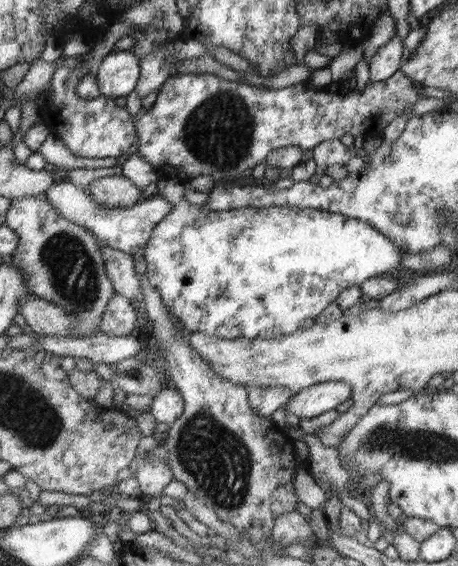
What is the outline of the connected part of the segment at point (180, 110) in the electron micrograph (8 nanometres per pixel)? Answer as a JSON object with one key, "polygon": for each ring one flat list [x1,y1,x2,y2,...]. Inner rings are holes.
{"polygon":[[398,70,392,77,388,77,384,81,378,81,378,83,367,83,365,88,360,91,362,95,358,93,348,93,346,97,340,96,340,91,333,84,328,86,316,86,312,83,299,82,295,85,289,87,284,87,281,89,272,89,268,88,265,85,249,85,244,81,231,81,219,77,216,74,212,73,178,73,177,75,170,75,168,79,163,83,162,87,158,91,158,96,154,101,151,108,147,111,141,109,136,118,133,119,135,125,135,134,139,139,139,151,142,154,142,158,150,165,154,166,154,169,160,174,160,177,164,179,176,178,186,179,188,175,190,179,198,177,198,175,209,175,213,178,217,184,226,182,226,180,234,179,243,173,252,171,256,165,260,164,267,155,274,151,275,149,288,146,300,147,301,150,314,149,318,144,326,140,339,140,342,135,349,133,356,137,359,133,362,133,365,137,367,136,381,136,383,135,383,129,388,125,392,120,395,120,401,114,411,113,410,107,412,107,418,99,420,99,418,87,413,85,413,79,404,75,404,72]]}

